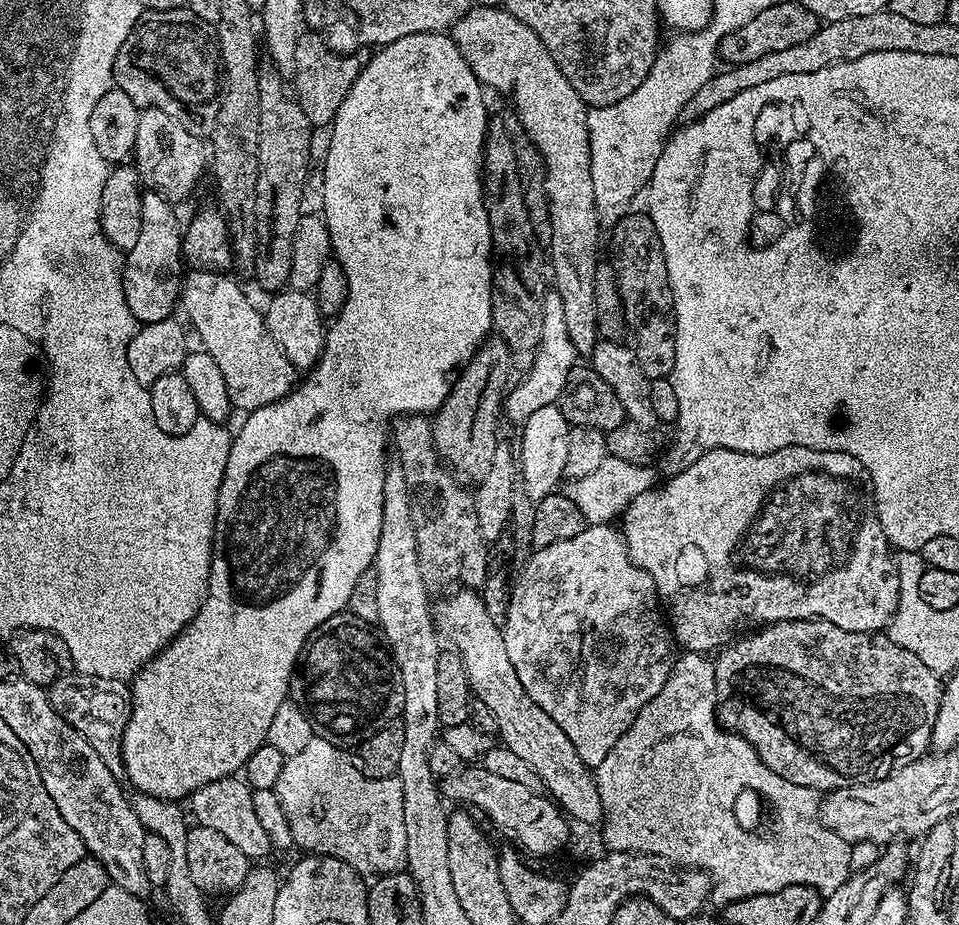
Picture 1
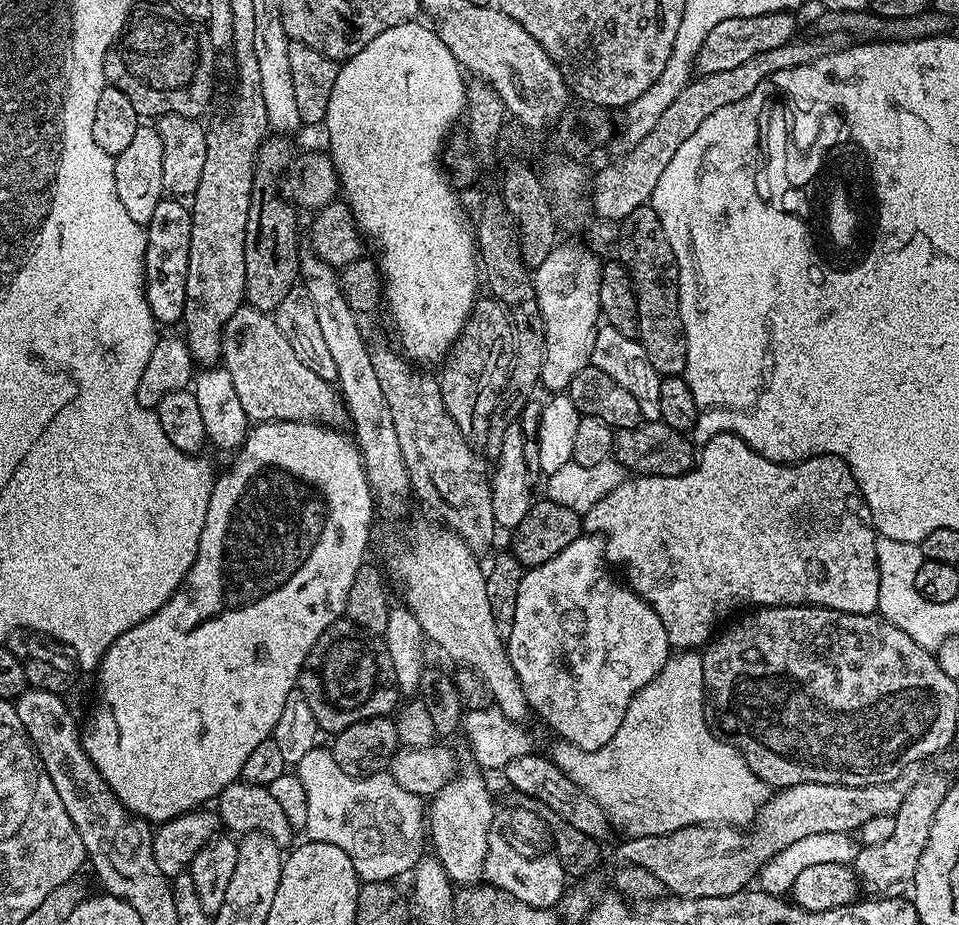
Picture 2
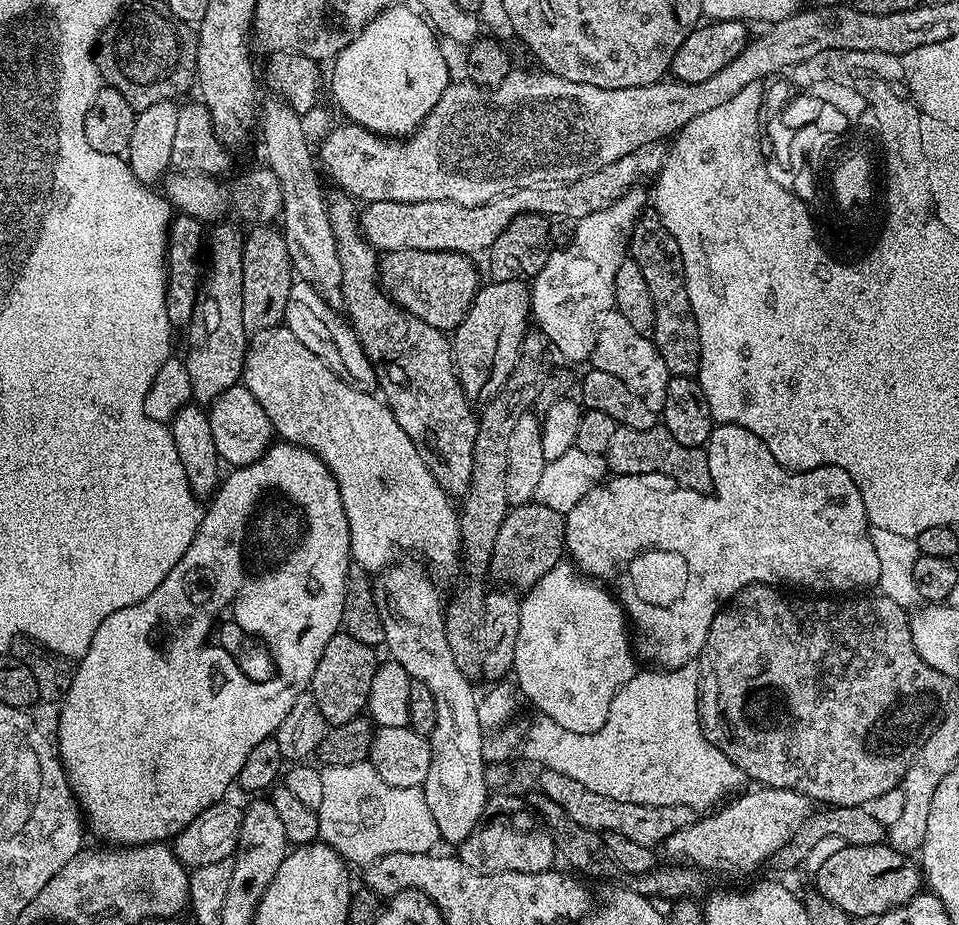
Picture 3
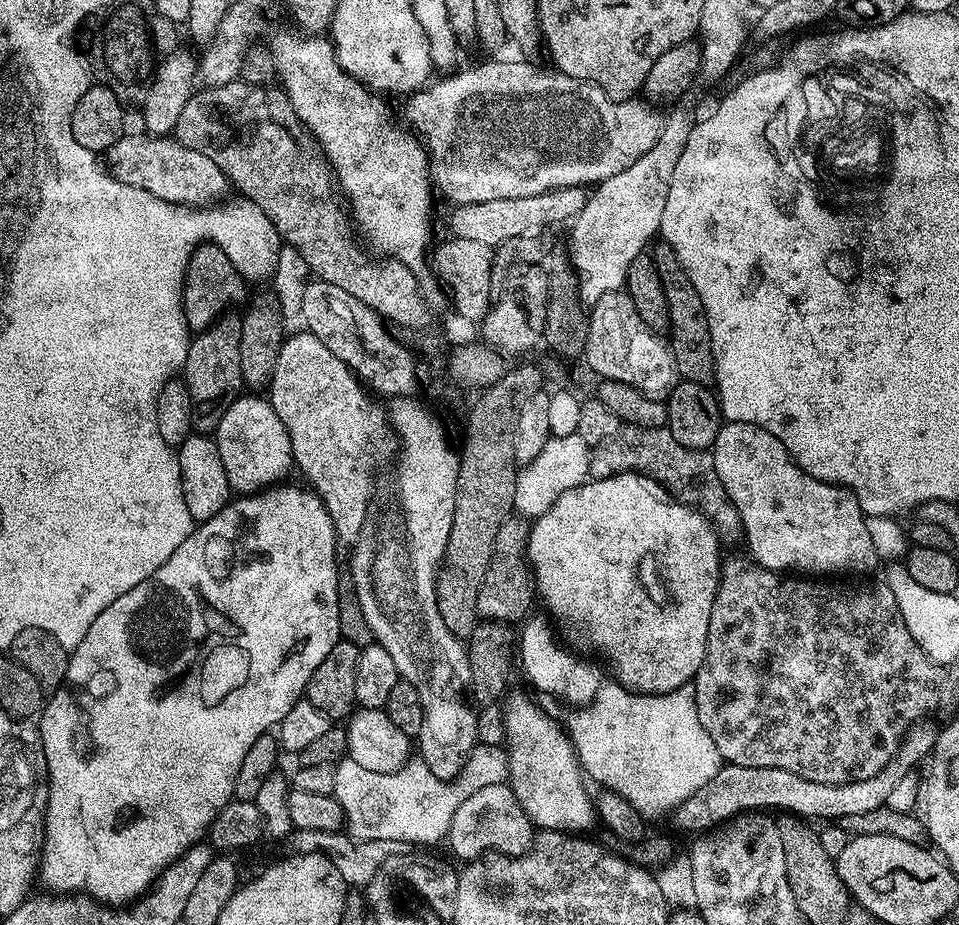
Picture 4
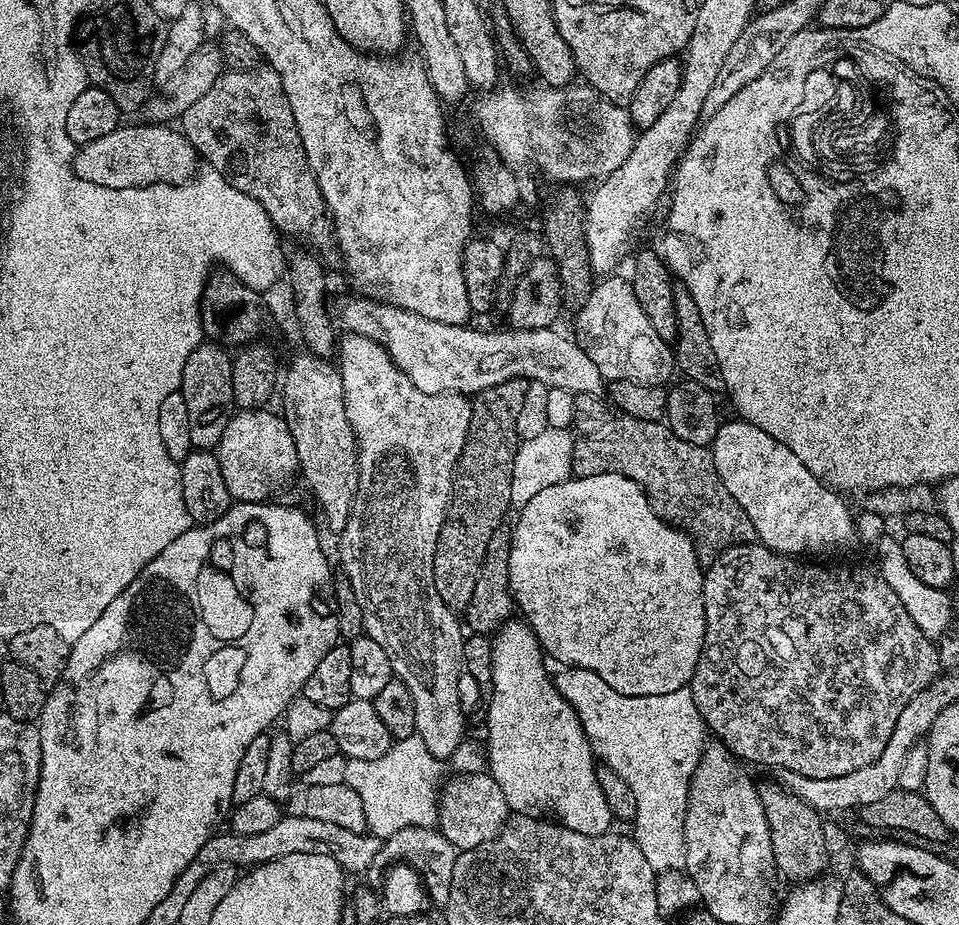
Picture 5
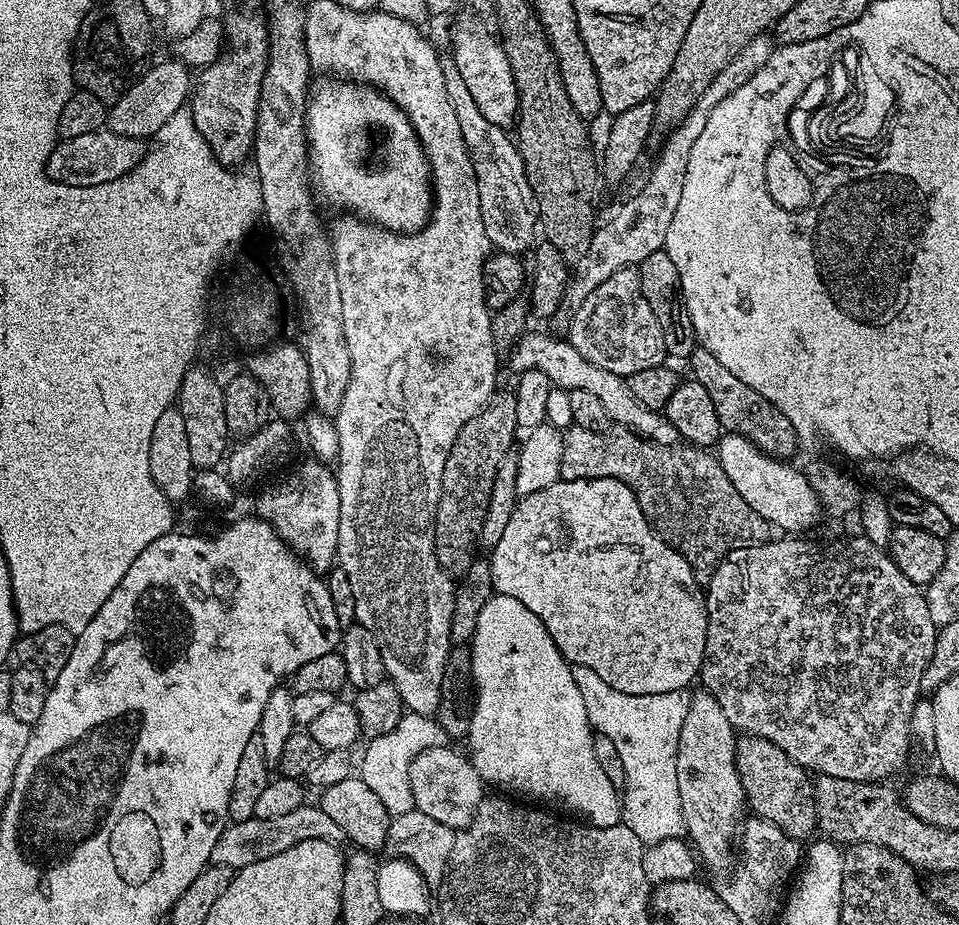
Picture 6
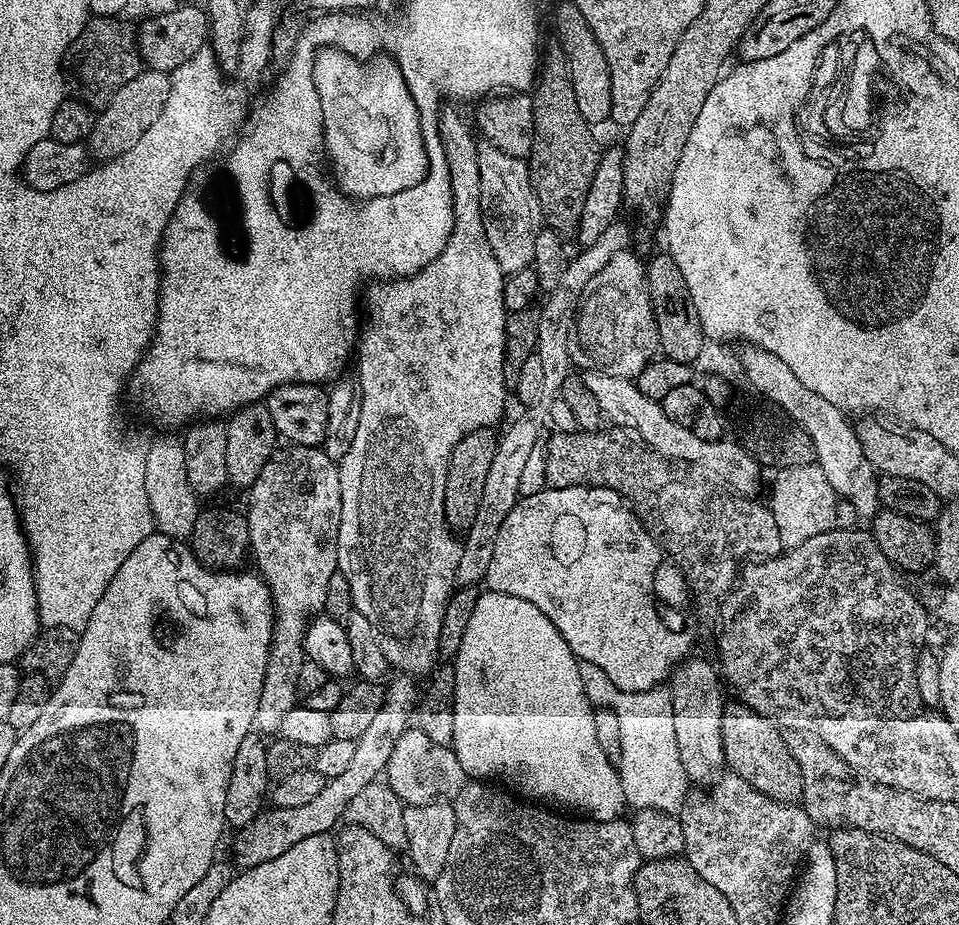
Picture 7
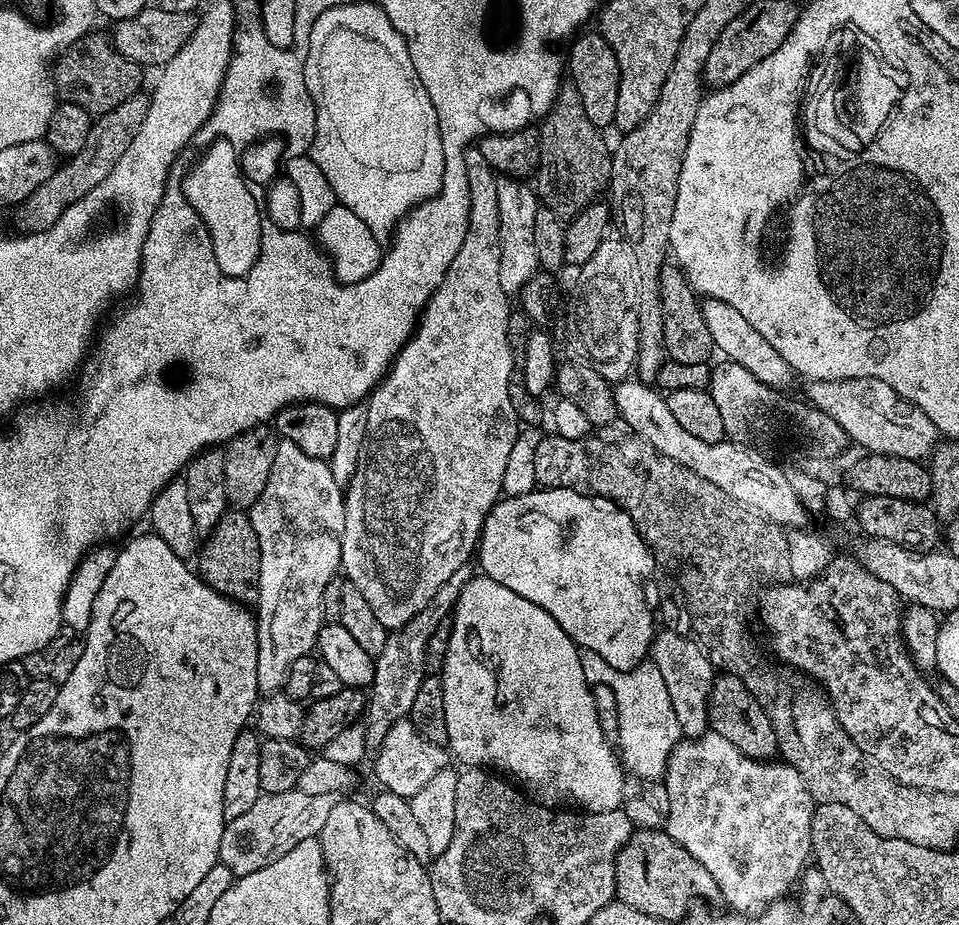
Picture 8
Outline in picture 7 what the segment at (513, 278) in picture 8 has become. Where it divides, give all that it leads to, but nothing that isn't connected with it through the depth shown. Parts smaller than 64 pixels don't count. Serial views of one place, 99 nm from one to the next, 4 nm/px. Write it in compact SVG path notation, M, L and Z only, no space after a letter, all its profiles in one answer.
M486 139L478 143L478 186L482 202L482 218L486 238L498 266L506 274L529 267L534 258L534 238L542 227L538 194L532 185L532 175L525 158L514 158Z

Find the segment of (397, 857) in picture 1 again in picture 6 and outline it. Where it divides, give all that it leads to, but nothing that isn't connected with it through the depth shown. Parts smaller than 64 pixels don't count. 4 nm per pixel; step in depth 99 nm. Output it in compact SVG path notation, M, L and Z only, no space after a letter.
M405 711L404 717L390 730L390 734L373 736L367 741L368 749L364 757L358 760L358 775L361 780L378 794L382 806L386 806L389 817L401 816L413 811L414 803L410 790L410 766L418 754L427 748L435 748L441 743L442 729L431 716L423 716L417 712Z

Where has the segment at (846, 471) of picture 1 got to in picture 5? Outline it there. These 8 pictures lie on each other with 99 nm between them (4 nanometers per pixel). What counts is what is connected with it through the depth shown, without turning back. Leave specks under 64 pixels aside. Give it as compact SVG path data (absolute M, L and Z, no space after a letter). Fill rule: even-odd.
M725 419L716 435L716 469L724 477L732 497L752 517L756 540L770 550L797 558L803 557L803 552L824 552L827 548L844 548L851 540L855 541L857 534L854 512L848 509L847 502L843 500L845 497L837 489L821 484L818 478L814 478L814 474L810 474L810 470L802 466L802 462L798 462L798 458L791 450L786 450L786 446L778 442L778 438L754 426L749 420L735 419ZM622 474L573 475L546 490L538 490L530 502L519 509L520 517L511 525L512 545L509 556L509 590L519 615L523 617L533 634L538 638L545 657L564 664L565 669L581 668L594 670L602 682L606 682L618 694L627 696L653 696L670 694L673 690L689 687L696 675L698 658L704 645L704 573L702 561L696 555L696 545L687 532L673 528L652 509L648 495L633 480Z

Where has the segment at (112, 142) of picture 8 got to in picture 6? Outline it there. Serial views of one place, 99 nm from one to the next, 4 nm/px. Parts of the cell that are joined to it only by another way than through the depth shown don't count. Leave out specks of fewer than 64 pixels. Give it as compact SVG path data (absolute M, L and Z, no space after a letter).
M175 58L154 64L111 101L106 112L107 131L129 136L135 140L152 138L158 130L162 130L166 122L170 122L170 118L176 112L185 107L194 84L193 77L188 77L190 75L188 65Z

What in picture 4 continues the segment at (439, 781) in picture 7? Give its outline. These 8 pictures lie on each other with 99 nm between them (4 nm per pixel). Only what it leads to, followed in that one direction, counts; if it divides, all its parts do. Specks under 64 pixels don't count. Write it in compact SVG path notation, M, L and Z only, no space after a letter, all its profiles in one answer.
M499 784L482 786L482 790L470 794L470 798L466 798L458 806L458 810L454 810L446 844L452 847L453 854L460 859L460 862L471 862L489 854L499 854L509 858L523 856L532 849L533 839L532 819L520 805L514 790L508 784Z

